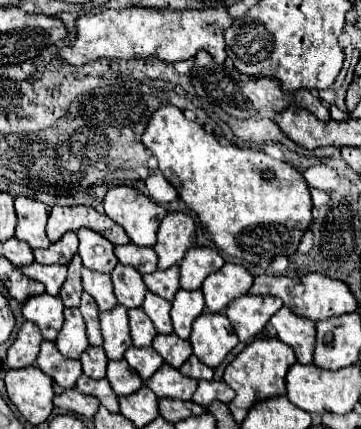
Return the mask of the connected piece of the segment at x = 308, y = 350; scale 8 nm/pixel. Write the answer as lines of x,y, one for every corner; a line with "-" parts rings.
285,306
271,318
271,326
277,332
277,338
295,350
299,364
313,362
315,350
315,322
305,320

